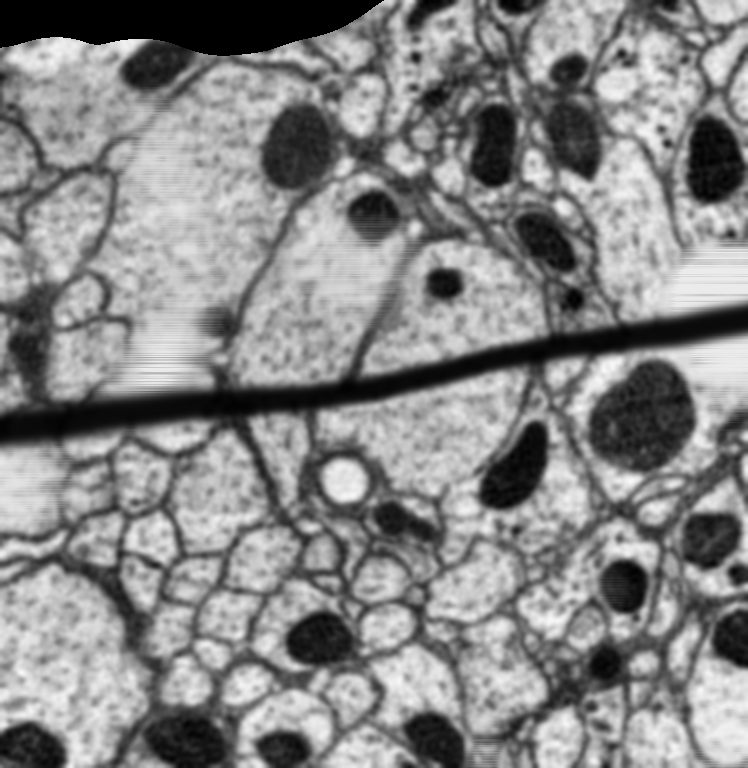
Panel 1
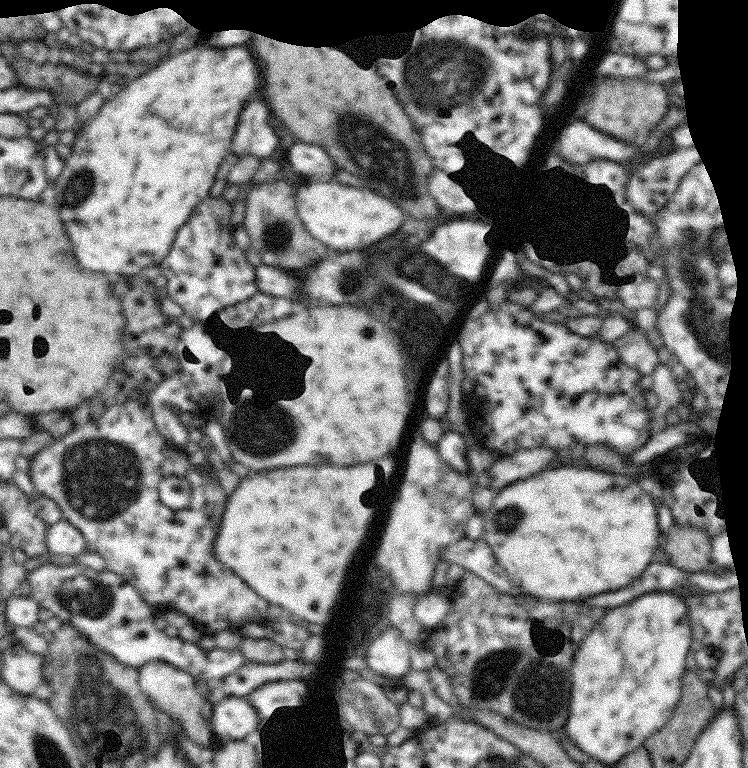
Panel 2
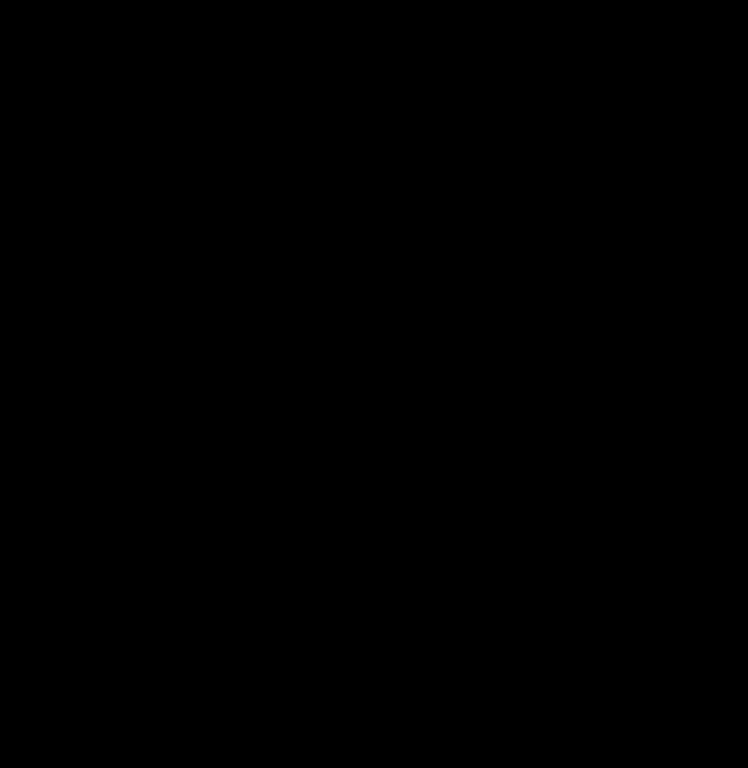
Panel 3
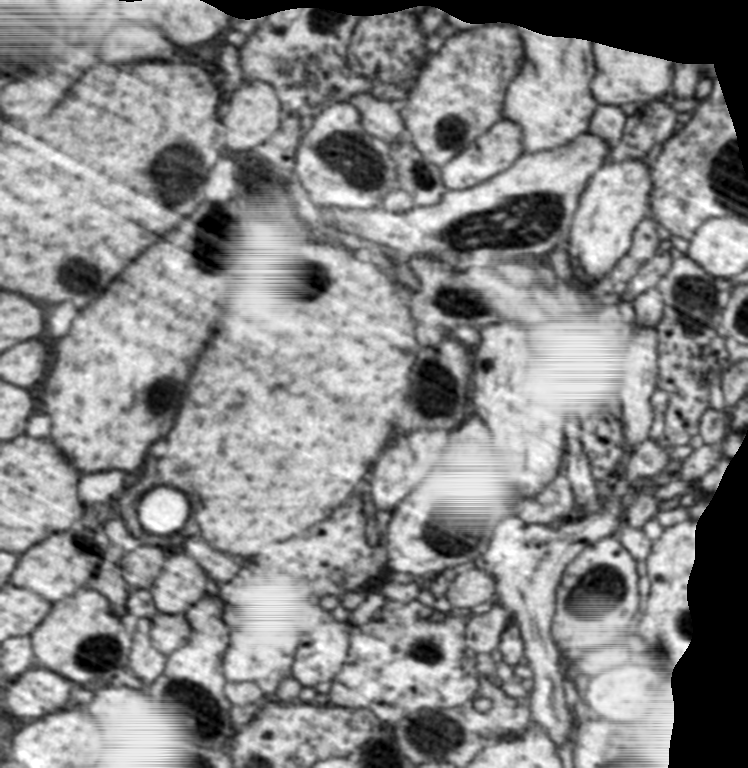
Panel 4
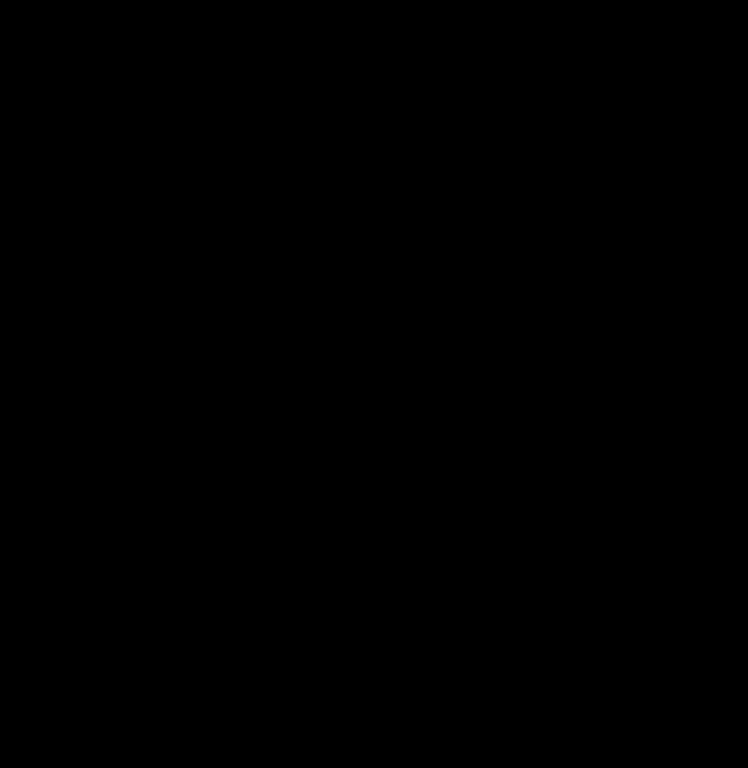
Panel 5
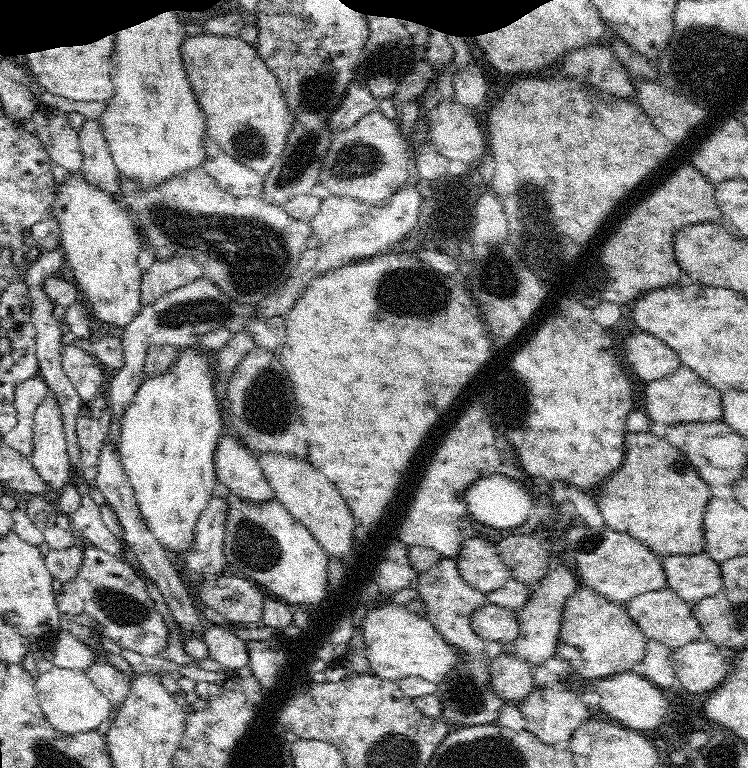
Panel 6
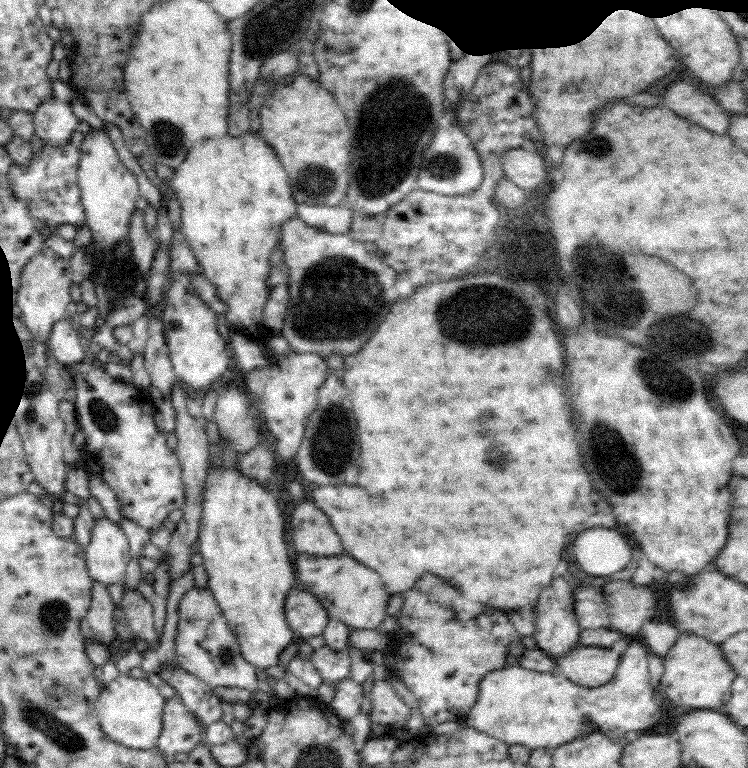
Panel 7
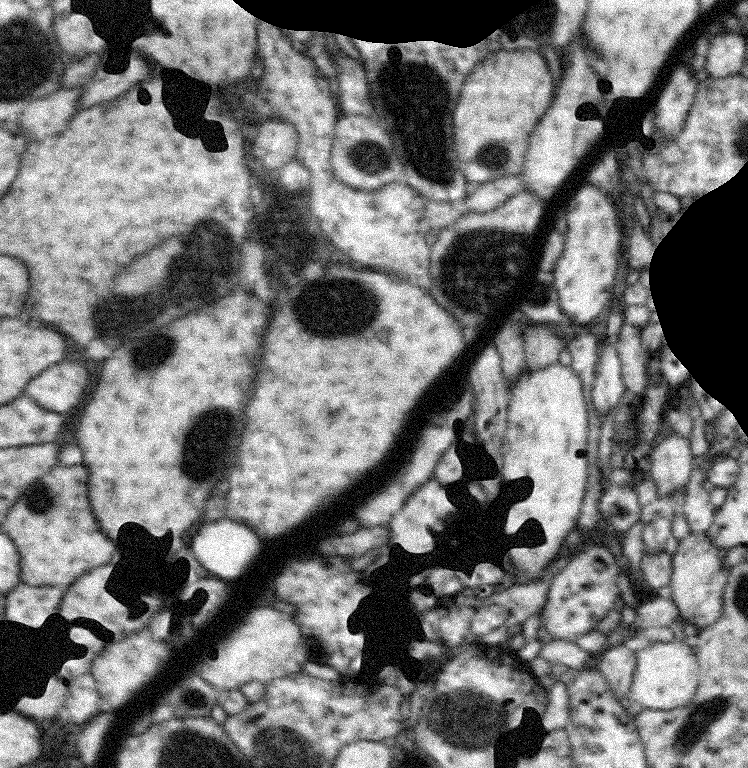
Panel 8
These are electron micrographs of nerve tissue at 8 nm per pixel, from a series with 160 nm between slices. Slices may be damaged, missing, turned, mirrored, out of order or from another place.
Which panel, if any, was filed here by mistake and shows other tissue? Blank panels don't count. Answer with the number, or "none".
2

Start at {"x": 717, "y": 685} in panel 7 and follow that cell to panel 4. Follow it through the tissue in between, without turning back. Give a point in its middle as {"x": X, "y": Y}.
{"x": 82, "y": 640}

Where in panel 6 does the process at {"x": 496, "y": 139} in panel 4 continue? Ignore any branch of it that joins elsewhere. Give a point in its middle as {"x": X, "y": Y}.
{"x": 231, "y": 175}

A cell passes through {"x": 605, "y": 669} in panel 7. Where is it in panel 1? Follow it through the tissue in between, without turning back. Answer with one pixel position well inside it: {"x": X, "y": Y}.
{"x": 385, "y": 627}

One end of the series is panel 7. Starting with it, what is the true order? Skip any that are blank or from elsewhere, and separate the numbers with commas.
7, 8, 6, 4, 1

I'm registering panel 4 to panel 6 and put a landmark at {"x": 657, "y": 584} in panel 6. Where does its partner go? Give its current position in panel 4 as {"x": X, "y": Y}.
{"x": 5, "y": 585}

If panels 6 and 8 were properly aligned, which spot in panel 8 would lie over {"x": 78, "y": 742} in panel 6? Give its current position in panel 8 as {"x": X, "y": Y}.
{"x": 671, "y": 712}

